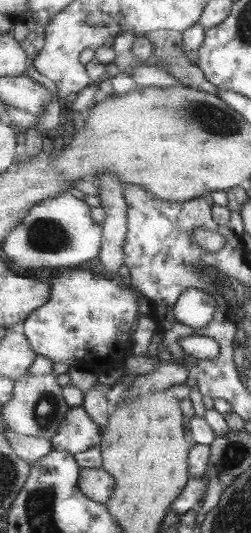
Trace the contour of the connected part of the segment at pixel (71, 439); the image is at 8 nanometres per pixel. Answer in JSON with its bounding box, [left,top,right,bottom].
[51,406,102,456]

